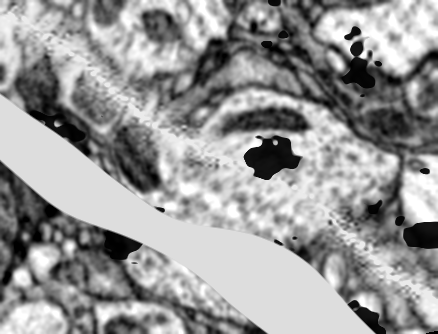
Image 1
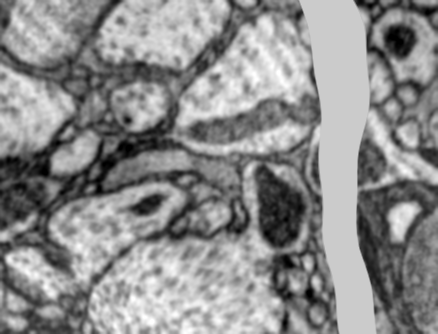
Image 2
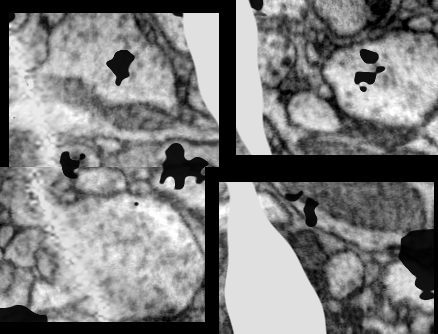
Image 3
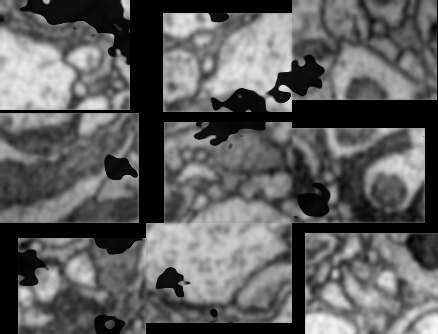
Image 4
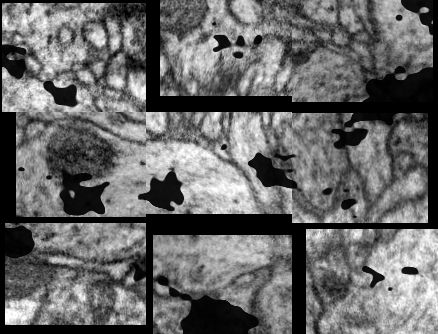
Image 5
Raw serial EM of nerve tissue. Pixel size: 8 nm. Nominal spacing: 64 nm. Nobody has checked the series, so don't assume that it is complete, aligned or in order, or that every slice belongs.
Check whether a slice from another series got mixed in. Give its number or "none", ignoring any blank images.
5

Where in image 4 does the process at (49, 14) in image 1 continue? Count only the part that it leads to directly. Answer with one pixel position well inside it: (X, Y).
(384, 46)

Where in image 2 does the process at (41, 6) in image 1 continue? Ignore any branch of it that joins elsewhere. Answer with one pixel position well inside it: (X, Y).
(409, 96)

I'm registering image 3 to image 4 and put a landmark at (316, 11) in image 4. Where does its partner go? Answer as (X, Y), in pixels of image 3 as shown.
(57, 48)

